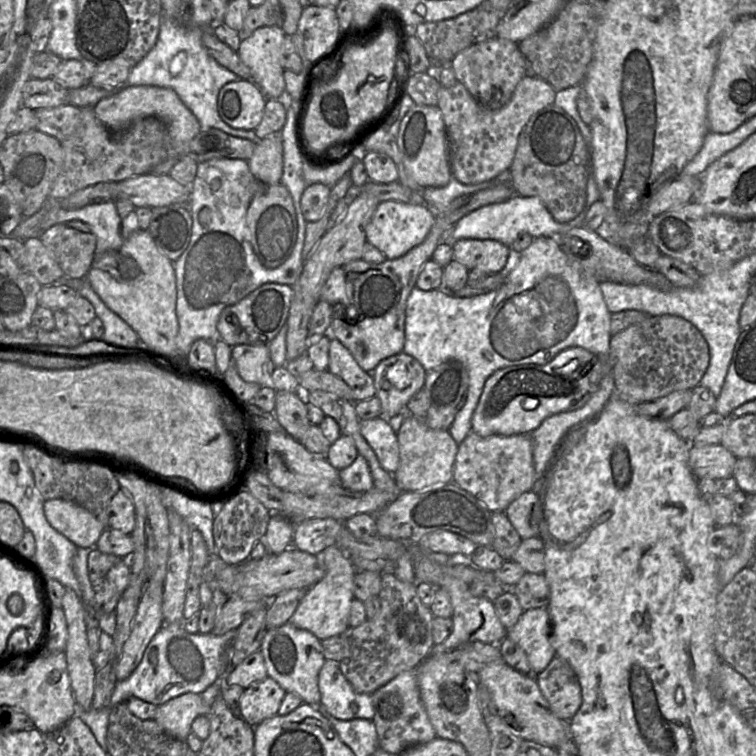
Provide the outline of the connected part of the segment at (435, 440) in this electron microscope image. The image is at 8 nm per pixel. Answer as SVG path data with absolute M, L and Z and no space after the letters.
M408 413L396 435L400 463L393 478L402 492L421 491L452 481L459 445L456 444L448 430L433 430L422 419Z

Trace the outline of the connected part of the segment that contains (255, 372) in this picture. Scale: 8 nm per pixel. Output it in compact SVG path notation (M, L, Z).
M239 344L232 347L232 359L240 377L246 382L253 382L265 386L263 364L269 357L267 344Z

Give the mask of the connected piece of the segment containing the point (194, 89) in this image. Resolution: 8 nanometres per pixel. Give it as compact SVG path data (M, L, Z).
M162 12L159 35L154 47L135 66L132 67L125 84L120 86L157 86L170 88L178 95L184 105L193 113L200 129L216 128L229 135L259 141L255 130L240 130L226 124L217 111L217 96L227 83L240 79L237 74L222 67L202 43L203 30L177 25Z

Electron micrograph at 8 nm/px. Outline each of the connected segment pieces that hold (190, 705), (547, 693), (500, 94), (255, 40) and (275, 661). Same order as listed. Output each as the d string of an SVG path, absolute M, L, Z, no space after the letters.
M185 693L158 706L154 720L170 736L186 741L194 719L199 715L209 717L210 708L201 694Z
M555 656L547 667L536 675L537 685L549 703L551 712L569 721L582 703L581 687L569 663Z
M494 37L472 45L457 54L450 62L456 79L476 101L489 110L499 110L511 99L517 84L529 73L527 60L510 40Z
M280 26L260 27L248 37L242 37L237 51L243 63L250 69L251 80L260 87L267 99L277 99L286 91L284 69L280 64L285 36L286 33Z
M288 622L266 631L260 652L263 655L269 677L274 679L286 692L298 695L304 703L315 707L320 705L318 676L326 658L323 654L322 643L315 635Z

